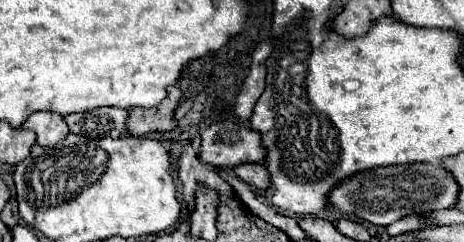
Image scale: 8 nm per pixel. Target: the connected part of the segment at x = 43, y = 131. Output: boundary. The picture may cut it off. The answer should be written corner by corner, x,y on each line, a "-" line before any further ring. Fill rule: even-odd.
49,111
33,113
21,125
21,129
35,131
37,133
37,145
41,145
41,147
55,147
69,133
63,117
59,113
49,113

